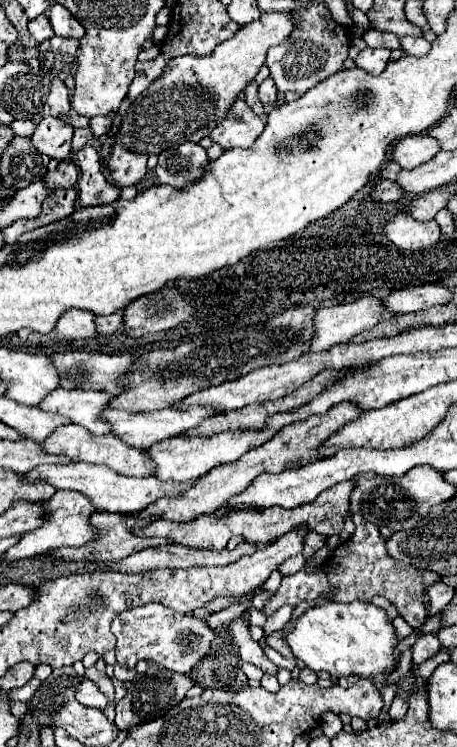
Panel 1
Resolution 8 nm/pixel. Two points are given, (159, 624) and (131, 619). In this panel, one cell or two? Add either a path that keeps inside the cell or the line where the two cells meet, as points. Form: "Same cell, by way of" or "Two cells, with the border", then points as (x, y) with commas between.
Same cell, by way of (145, 631)

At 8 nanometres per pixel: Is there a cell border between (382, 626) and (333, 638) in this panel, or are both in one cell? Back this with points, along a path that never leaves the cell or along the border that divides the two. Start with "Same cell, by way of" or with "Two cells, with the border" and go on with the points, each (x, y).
Same cell, by way of (378, 641), (344, 631)

